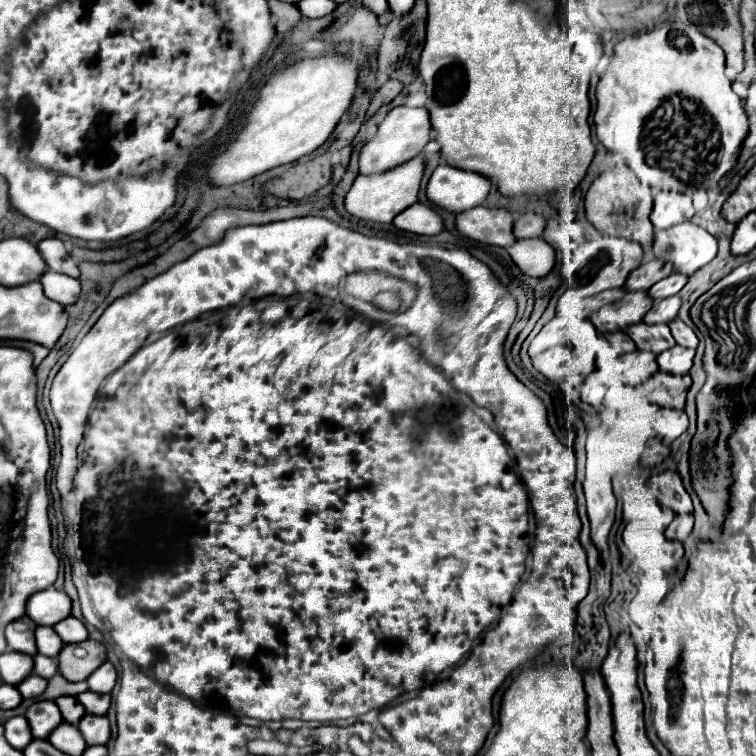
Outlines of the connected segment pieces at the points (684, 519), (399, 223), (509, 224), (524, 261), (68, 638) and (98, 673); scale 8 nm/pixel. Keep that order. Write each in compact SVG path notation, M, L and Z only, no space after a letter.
M675 516L675 520L669 524L665 536L669 540L679 540L681 544L687 540L687 536L693 530L693 516Z
M425 204L409 206L407 210L403 210L401 214L395 216L393 224L395 224L395 228L399 228L403 232L413 232L413 234L421 234L421 236L433 236L443 230L441 216Z
M475 206L457 214L455 218L457 230L481 244L507 248L515 242L513 236L513 214L507 210L491 210L483 206Z
M541 238L517 240L511 248L507 248L507 252L517 264L517 268L527 276L543 278L555 264L553 248Z
M69 616L69 618L65 618L65 620L61 620L61 622L57 622L55 626L53 626L53 630L59 634L59 638L67 644L77 644L77 642L83 642L83 640L87 640L87 628L85 628L85 624L81 622L81 620L77 620L77 618L73 618L73 616Z
M107 660L87 678L87 684L89 684L89 690L93 690L93 692L109 694L115 686L115 680L117 680L117 672L115 672L113 664Z

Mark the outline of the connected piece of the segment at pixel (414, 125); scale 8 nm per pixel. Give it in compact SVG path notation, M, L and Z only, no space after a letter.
M397 106L379 124L377 134L361 148L359 174L369 176L369 174L379 174L379 172L391 170L395 166L401 166L403 162L407 162L407 160L415 158L417 154L421 154L429 140L431 140L431 124L429 124L427 110L425 108Z

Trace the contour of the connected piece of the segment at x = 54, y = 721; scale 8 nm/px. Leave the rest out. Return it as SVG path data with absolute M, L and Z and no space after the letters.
M51 700L33 702L31 708L27 710L25 718L29 720L33 738L47 738L53 732L53 728L59 726L59 722L63 722L57 704Z

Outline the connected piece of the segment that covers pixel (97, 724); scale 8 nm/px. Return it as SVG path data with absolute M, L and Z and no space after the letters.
M85 714L79 720L79 730L87 742L87 746L95 744L107 744L109 740L109 720L107 716L95 716L95 714Z

